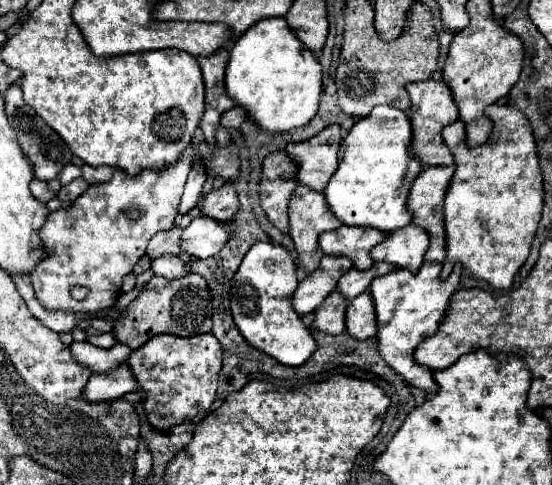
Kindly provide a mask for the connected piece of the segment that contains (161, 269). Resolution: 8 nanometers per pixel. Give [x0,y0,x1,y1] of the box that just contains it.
[150,254,188,280]

